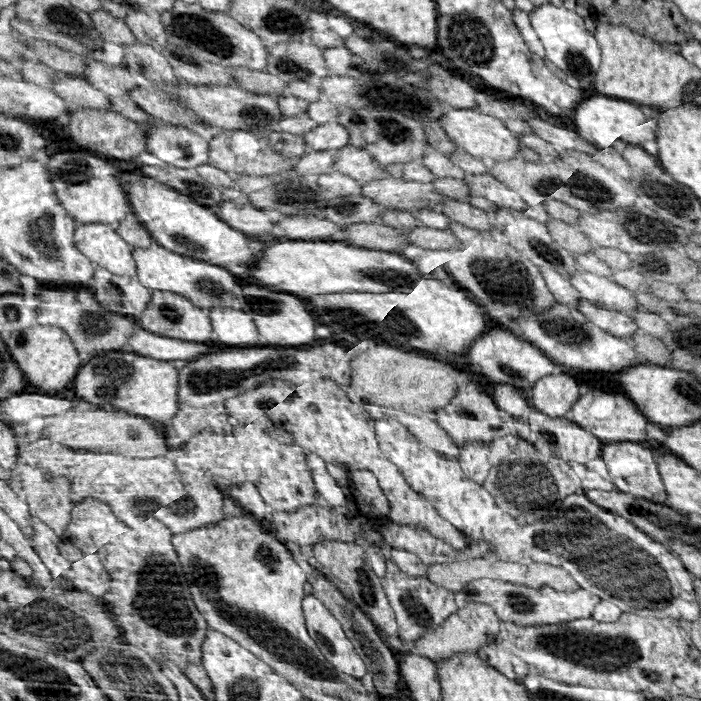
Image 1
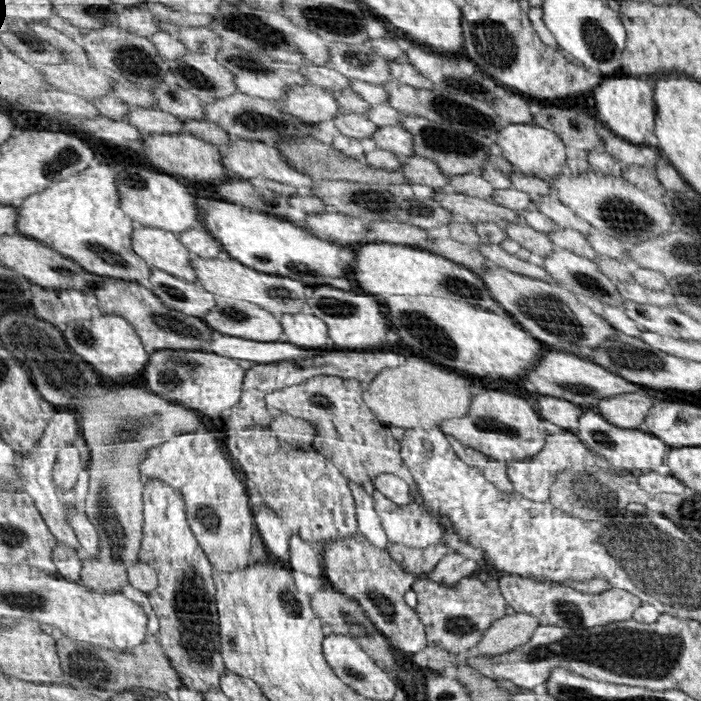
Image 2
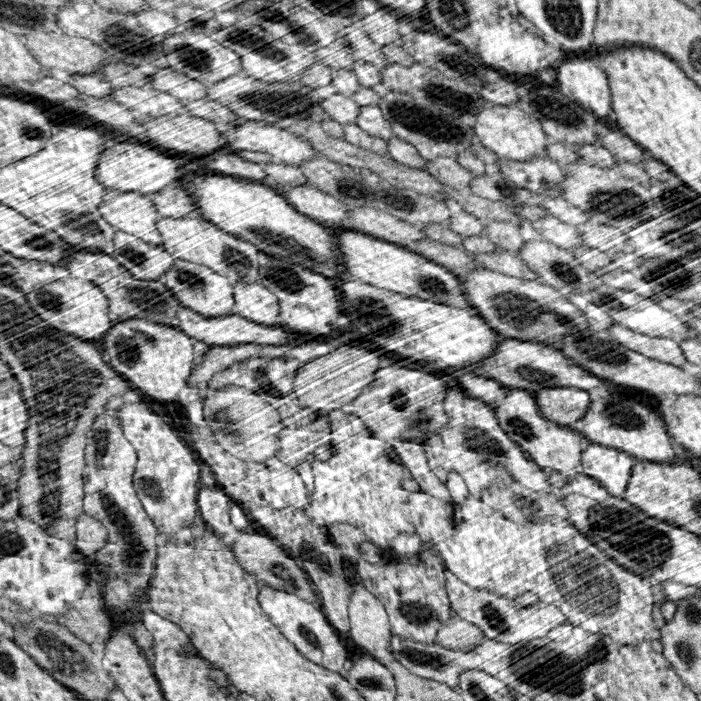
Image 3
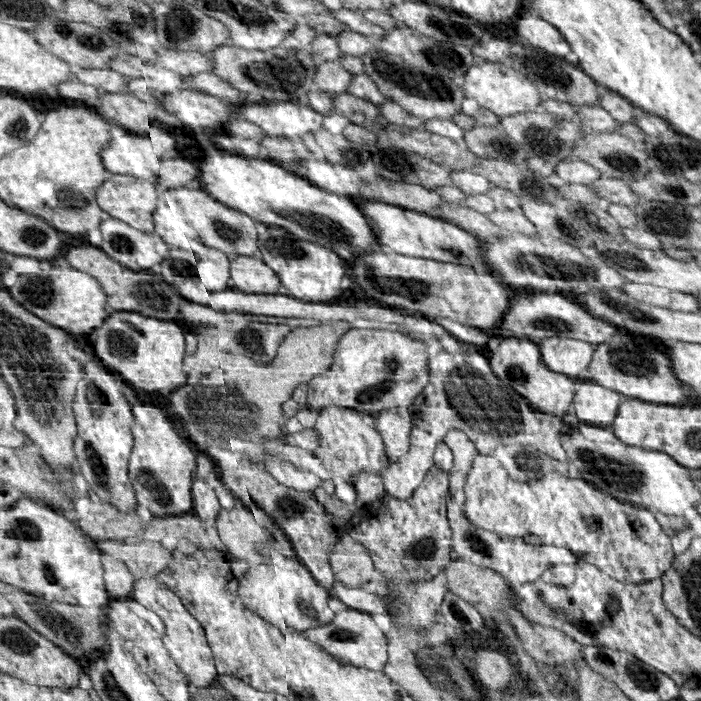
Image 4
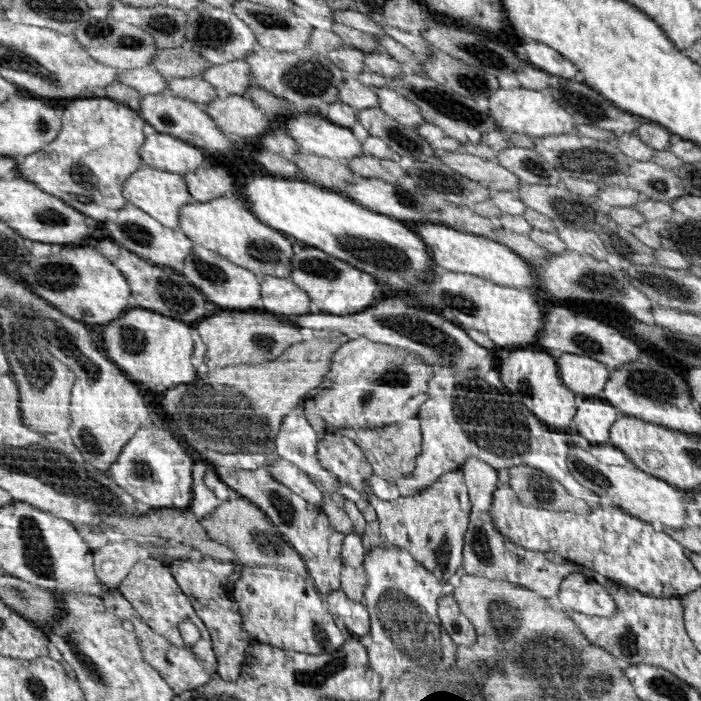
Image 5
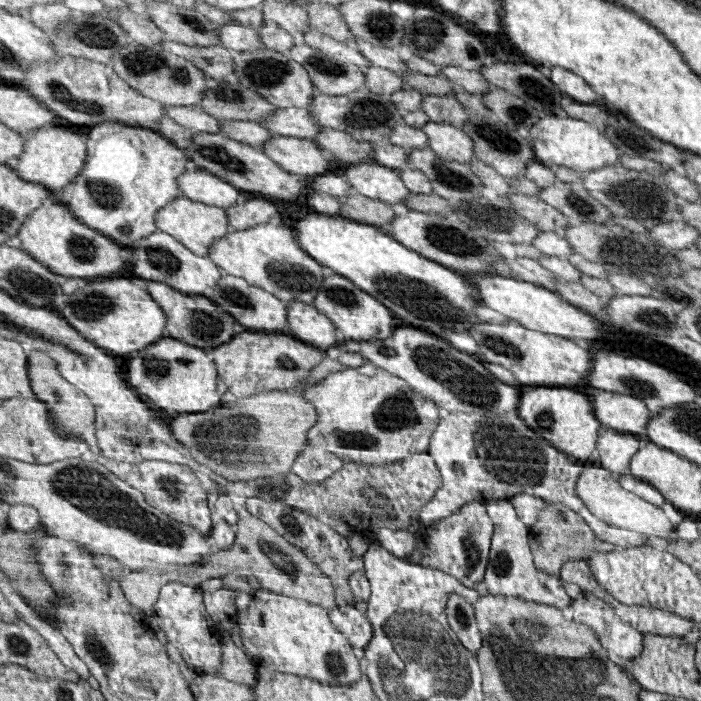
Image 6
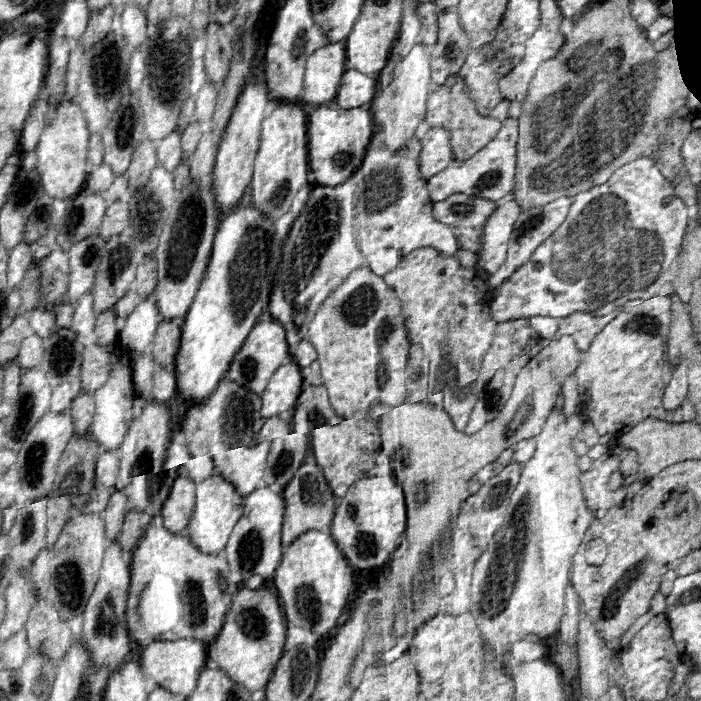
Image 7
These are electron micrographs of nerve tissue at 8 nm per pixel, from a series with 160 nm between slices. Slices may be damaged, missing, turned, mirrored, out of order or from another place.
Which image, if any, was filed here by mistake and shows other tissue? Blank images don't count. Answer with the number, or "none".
none

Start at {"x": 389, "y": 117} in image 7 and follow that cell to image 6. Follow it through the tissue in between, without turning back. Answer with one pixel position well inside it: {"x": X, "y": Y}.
{"x": 603, "y": 496}

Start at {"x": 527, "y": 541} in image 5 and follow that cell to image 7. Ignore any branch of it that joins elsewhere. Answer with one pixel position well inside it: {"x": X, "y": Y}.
{"x": 484, "y": 5}

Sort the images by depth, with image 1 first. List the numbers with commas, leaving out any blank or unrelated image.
1, 2, 3, 4, 5, 6, 7

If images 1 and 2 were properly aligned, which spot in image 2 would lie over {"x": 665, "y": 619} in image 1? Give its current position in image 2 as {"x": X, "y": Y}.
{"x": 699, "y": 622}

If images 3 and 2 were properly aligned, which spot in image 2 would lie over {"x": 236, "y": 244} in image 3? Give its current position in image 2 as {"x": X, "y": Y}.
{"x": 291, "y": 282}

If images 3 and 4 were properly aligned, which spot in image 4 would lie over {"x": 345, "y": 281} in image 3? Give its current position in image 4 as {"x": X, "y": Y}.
{"x": 333, "y": 245}

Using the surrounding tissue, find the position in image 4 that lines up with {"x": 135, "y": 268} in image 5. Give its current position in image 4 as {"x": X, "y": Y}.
{"x": 126, "y": 274}

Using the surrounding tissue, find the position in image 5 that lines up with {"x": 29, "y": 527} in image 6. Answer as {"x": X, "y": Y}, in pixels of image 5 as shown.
{"x": 2, "y": 504}

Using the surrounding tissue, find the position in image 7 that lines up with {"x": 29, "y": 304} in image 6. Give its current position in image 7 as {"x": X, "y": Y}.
{"x": 321, "y": 681}

